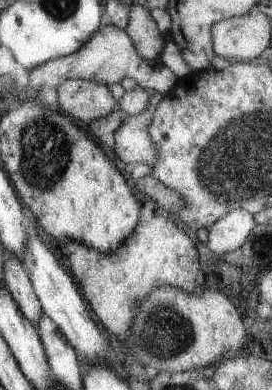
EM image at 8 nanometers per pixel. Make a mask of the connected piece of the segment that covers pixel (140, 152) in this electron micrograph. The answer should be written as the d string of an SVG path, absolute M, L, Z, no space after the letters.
M154 92L149 97L147 106L140 113L127 116L113 131L113 151L128 167L137 163L145 163L149 166L155 164L157 150L148 133L148 126L153 111L163 95Z

